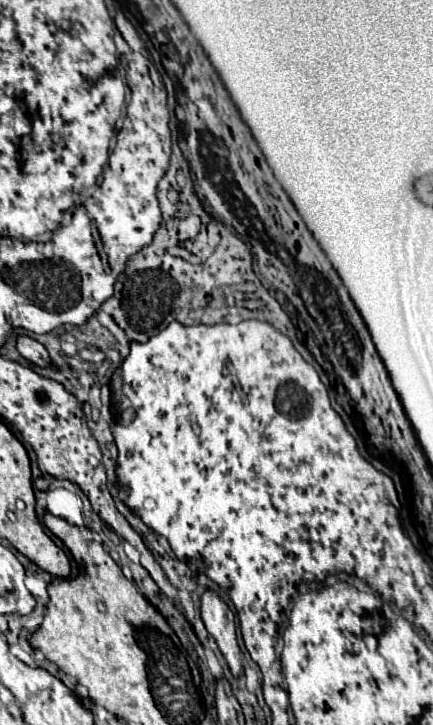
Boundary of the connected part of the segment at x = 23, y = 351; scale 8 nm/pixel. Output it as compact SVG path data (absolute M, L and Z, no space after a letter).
M19 336L19 340L17 340L17 350L19 350L19 354L25 358L25 360L29 360L31 364L35 364L35 366L41 366L41 368L45 368L45 366L49 366L49 352L45 350L45 346L43 344L39 344L37 340L33 340L33 338L29 338L29 336Z

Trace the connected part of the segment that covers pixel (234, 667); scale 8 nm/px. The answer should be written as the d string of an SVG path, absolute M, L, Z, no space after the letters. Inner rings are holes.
M205 590L201 596L201 618L205 622L207 632L215 638L221 654L225 656L231 674L237 678L243 672L241 650L235 636L235 620L233 612L229 612L227 604L219 600L219 596L211 590Z

